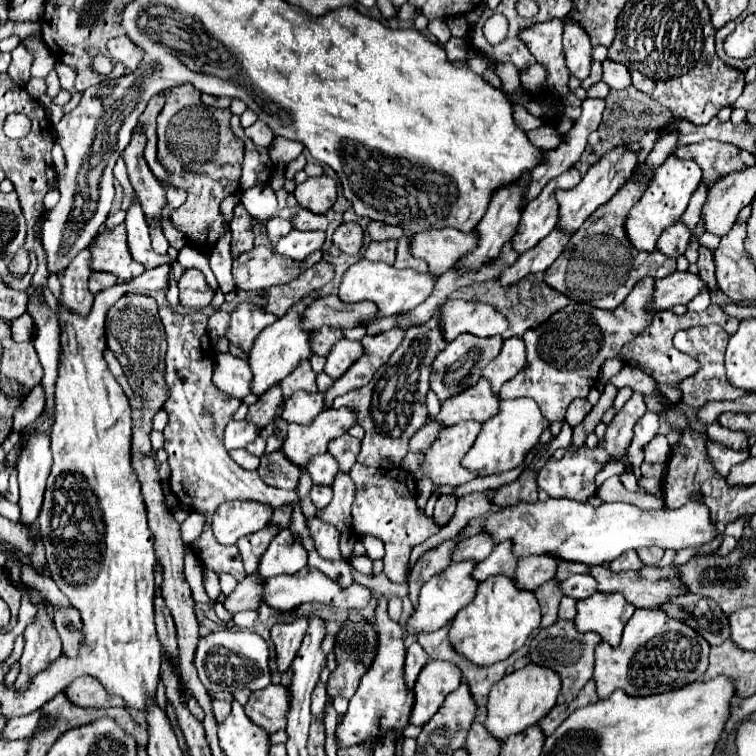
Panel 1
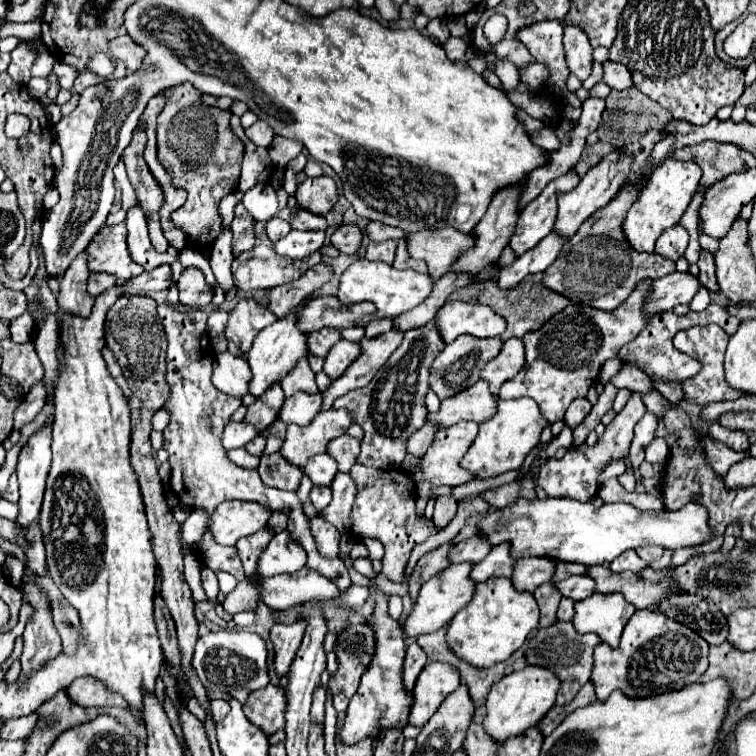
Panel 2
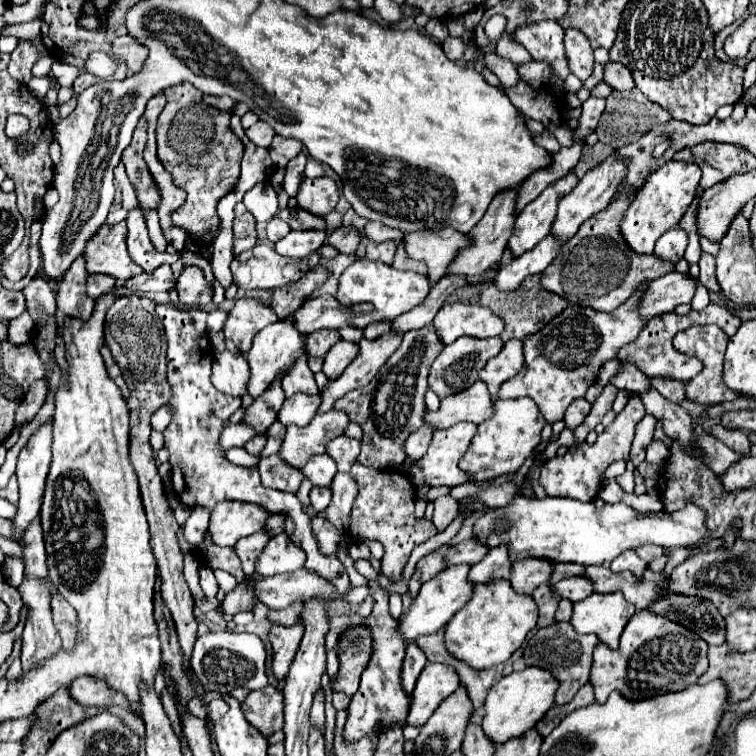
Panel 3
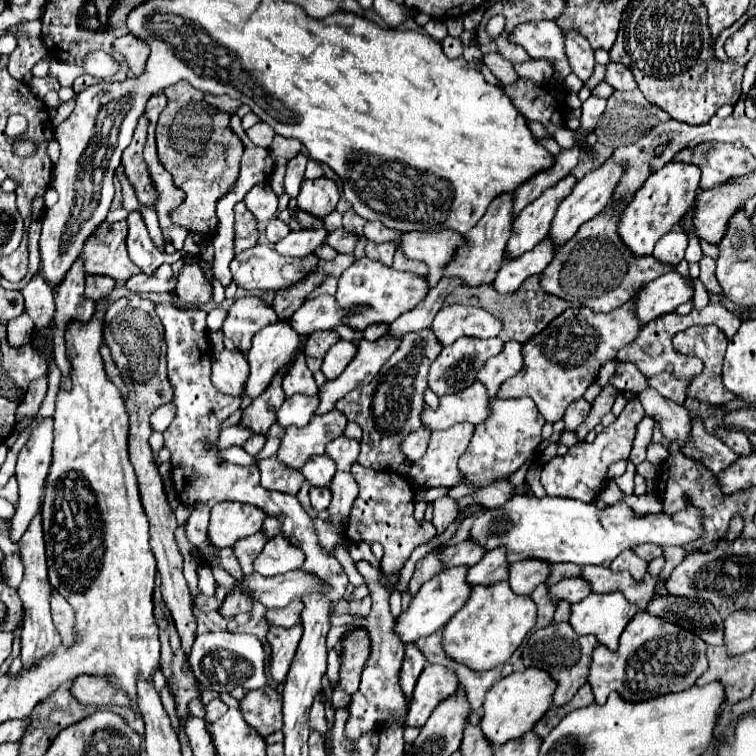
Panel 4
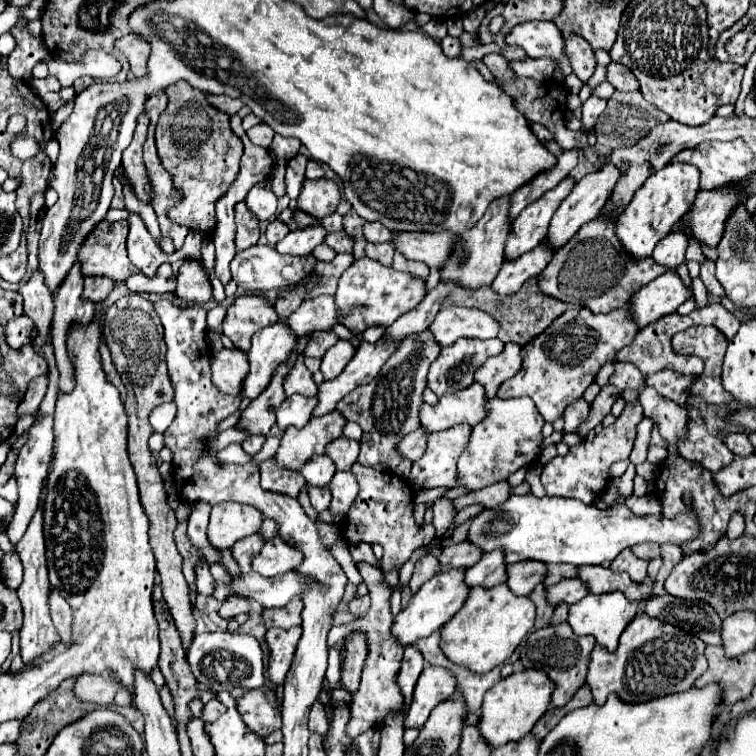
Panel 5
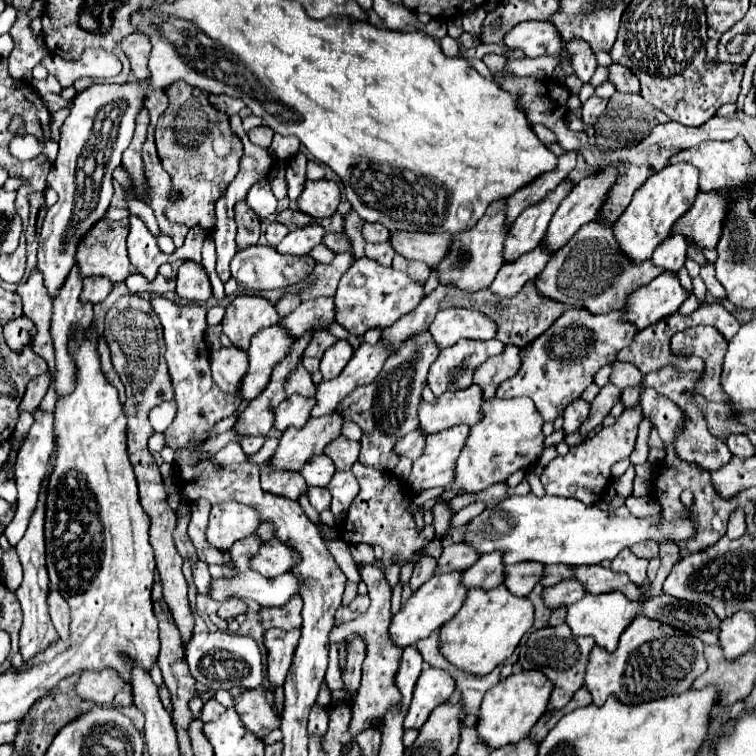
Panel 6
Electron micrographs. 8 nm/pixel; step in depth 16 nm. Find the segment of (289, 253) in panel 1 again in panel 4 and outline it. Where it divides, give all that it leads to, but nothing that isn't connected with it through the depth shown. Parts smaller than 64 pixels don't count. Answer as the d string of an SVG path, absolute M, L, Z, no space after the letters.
M306 228L306 230L296 230L290 232L286 238L282 238L274 248L280 254L286 256L308 256L314 252L316 246L324 242L324 236L328 232L324 228Z

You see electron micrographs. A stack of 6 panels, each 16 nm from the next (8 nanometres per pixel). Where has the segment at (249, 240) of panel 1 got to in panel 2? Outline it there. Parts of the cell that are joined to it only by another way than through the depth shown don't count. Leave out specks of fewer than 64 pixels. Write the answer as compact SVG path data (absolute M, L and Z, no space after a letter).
M236 204L236 216L232 222L232 232L234 232L234 242L232 242L232 250L234 256L242 254L244 250L250 250L256 242L256 232L254 232L254 218L252 214L244 208L244 204Z

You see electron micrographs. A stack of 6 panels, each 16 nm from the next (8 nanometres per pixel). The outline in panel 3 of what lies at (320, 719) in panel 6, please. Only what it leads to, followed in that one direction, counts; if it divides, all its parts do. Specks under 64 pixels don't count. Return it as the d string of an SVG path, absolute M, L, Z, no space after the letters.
M318 690L314 696L314 704L310 710L310 724L318 728L320 732L326 730L326 718L324 718L324 690Z

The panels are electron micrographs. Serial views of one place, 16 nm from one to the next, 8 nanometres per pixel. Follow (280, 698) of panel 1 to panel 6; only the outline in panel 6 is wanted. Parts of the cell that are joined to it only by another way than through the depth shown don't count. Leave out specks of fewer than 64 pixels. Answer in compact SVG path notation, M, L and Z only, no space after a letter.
M268 688L244 690L234 698L234 708L244 724L254 736L264 738L272 730L280 728L280 716L272 710L272 692Z

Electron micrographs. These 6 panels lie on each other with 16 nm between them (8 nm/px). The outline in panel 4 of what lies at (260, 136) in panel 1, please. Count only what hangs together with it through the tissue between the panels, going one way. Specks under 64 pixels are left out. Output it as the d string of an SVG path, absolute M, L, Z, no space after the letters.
M258 124L258 126L252 126L248 132L248 138L254 142L254 144L258 144L258 146L264 146L264 148L268 148L270 146L270 142L272 142L272 138L274 138L274 130L268 126L268 124Z

